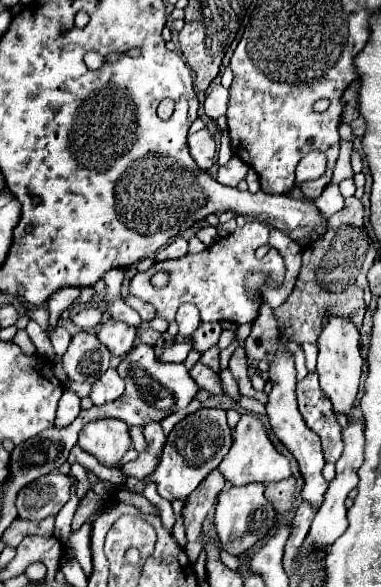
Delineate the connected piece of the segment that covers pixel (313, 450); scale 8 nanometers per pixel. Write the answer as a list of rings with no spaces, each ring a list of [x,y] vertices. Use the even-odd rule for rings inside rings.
[[[280,344],[278,352],[276,352],[276,360],[270,362],[270,382],[272,382],[272,392],[268,394],[268,402],[266,402],[266,412],[268,412],[268,420],[270,426],[274,430],[274,434],[278,436],[278,440],[294,454],[294,458],[300,464],[300,472],[304,476],[304,490],[302,490],[302,498],[310,504],[314,504],[316,508],[322,504],[322,496],[328,488],[328,482],[322,476],[322,468],[324,468],[324,456],[322,456],[322,446],[320,446],[320,438],[316,436],[316,432],[312,432],[306,424],[304,418],[298,410],[298,402],[296,402],[296,370],[294,370],[294,360],[292,356],[284,350],[284,344]]]

